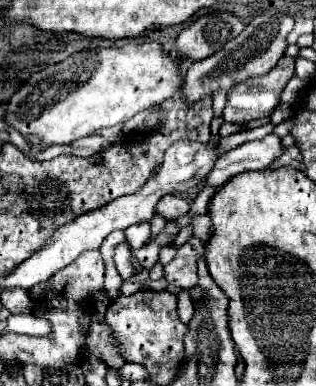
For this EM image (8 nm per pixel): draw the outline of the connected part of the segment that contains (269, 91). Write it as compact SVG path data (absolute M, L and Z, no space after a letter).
M283 56L279 64L267 76L253 76L251 80L243 80L243 84L235 84L231 92L227 92L227 106L223 110L223 120L241 124L257 118L269 118L279 104L279 96L295 74L295 58Z

